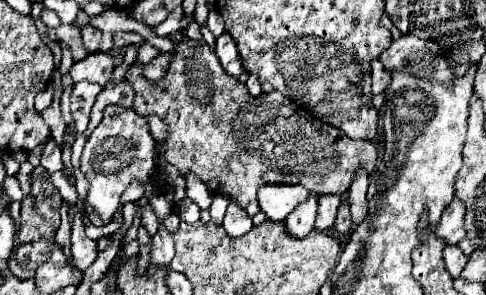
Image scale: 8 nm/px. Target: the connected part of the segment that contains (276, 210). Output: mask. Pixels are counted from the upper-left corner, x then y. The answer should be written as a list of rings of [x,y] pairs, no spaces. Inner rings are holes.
[[[268,184],[260,188],[260,210],[272,222],[284,222],[286,216],[296,210],[300,202],[308,198],[308,190],[302,186],[286,186],[286,184]]]

